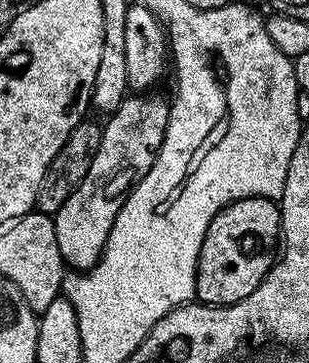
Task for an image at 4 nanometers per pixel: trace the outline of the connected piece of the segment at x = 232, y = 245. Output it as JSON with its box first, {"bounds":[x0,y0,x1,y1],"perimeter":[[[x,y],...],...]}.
{"bounds":[196,198,281,308],"perimeter":[[[240,198],[238,202],[222,208],[211,220],[207,228],[207,236],[203,240],[203,248],[199,252],[196,301],[206,306],[220,308],[251,296],[251,292],[255,292],[255,288],[259,288],[265,281],[265,275],[268,274],[270,266],[275,261],[280,233],[281,212],[274,199]]]}

